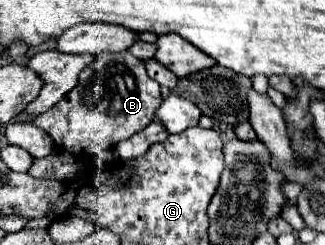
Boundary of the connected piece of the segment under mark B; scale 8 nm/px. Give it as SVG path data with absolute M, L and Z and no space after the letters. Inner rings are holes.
M129 51L101 53L81 71L79 85L49 111L33 117L31 123L45 129L63 151L73 155L93 153L93 147L109 149L147 127L161 101L161 85L147 77L141 59L133 57Z

